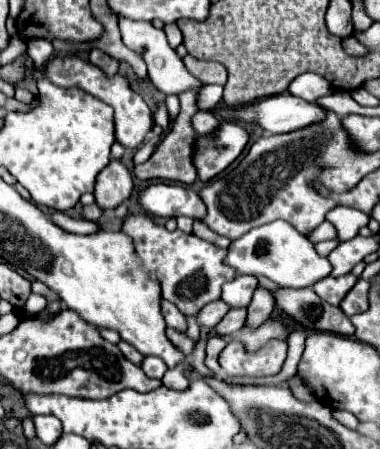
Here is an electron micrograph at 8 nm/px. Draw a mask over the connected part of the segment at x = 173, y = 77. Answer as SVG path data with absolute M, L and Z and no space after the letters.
M122 16L118 18L118 26L120 26L122 42L130 50L142 54L142 58L146 60L146 64L148 64L148 76L150 76L150 80L154 82L154 86L160 92L164 92L164 94L180 94L180 92L184 92L188 88L196 88L196 90L202 88L202 84L192 74L188 74L188 70L184 68L180 56L176 54L176 50L172 50L168 46L164 30L154 28L150 22L142 22L142 20L136 22L136 20L128 20L128 18L122 18Z

